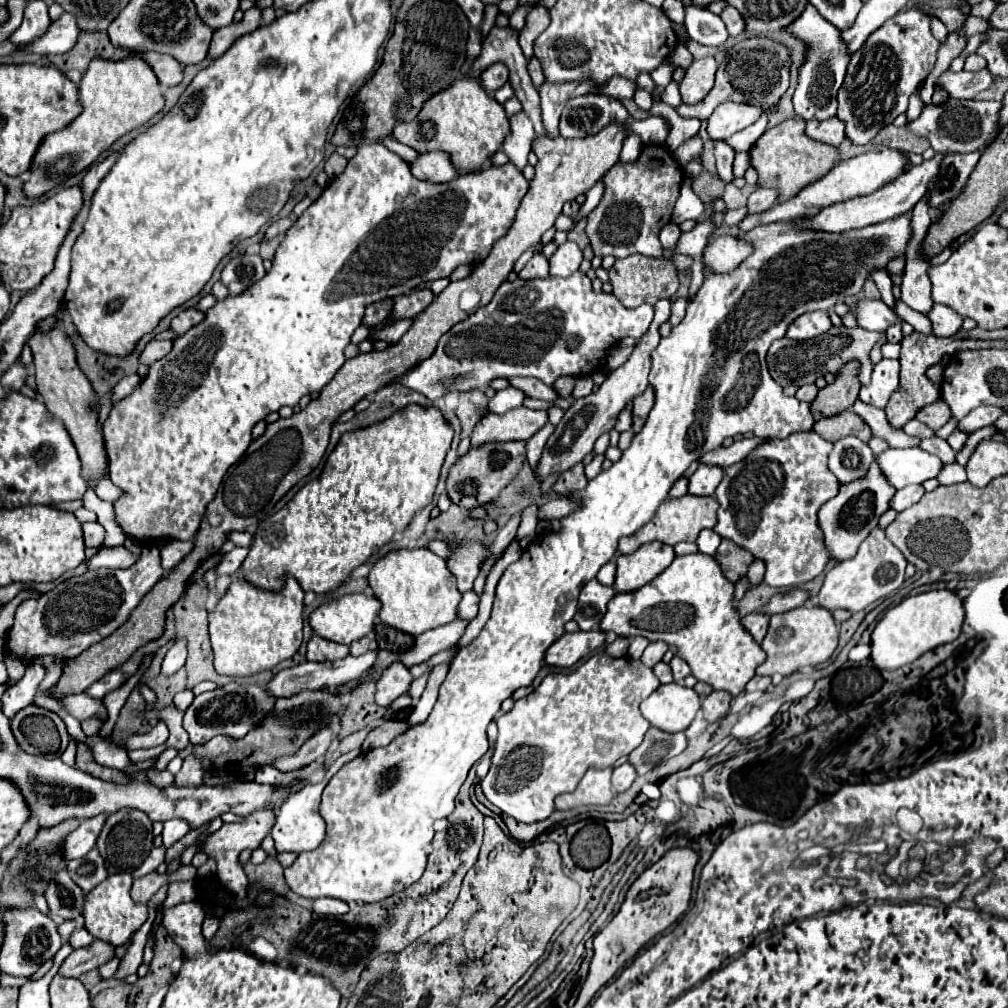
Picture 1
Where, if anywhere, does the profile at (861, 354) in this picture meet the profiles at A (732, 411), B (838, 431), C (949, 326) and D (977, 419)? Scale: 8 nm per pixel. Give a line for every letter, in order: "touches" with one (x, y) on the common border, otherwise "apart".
A: touches (767, 364)
B: apart
C: apart
D: apart

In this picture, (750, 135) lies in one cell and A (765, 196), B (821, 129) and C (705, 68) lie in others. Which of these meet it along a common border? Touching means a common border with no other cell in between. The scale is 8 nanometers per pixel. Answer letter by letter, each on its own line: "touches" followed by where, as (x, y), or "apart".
A: apart
B: apart
C: apart

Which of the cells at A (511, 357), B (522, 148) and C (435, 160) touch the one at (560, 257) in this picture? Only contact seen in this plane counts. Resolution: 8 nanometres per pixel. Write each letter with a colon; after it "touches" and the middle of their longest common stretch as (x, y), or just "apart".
A: touches (565, 276)
B: apart
C: apart

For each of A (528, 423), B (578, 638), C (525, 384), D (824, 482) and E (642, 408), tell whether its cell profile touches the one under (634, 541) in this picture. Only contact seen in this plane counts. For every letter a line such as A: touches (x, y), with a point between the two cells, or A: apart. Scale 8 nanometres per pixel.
A: apart
B: apart
C: apart
D: touches (716, 511)
E: apart

